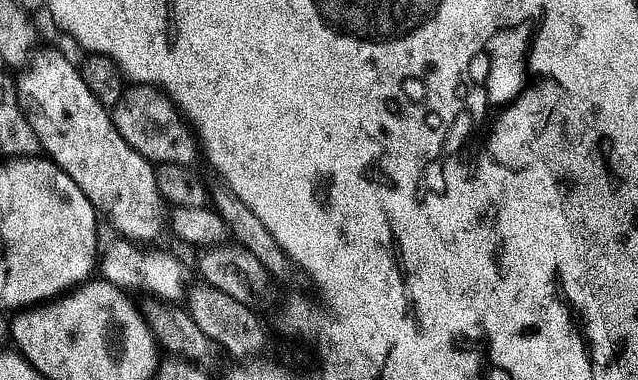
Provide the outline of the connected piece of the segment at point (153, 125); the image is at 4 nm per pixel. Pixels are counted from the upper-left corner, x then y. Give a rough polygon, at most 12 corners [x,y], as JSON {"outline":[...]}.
{"outline":[[153,85],[113,106],[115,129],[146,161],[194,166],[201,146]]}

